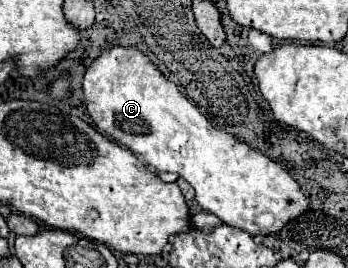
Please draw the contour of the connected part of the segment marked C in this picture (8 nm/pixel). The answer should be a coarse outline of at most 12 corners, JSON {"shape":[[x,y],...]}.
{"shape":[[135,47],[83,77],[103,135],[253,237],[309,199]]}

